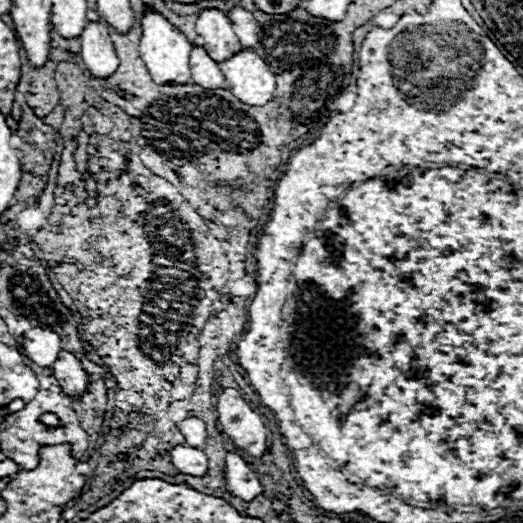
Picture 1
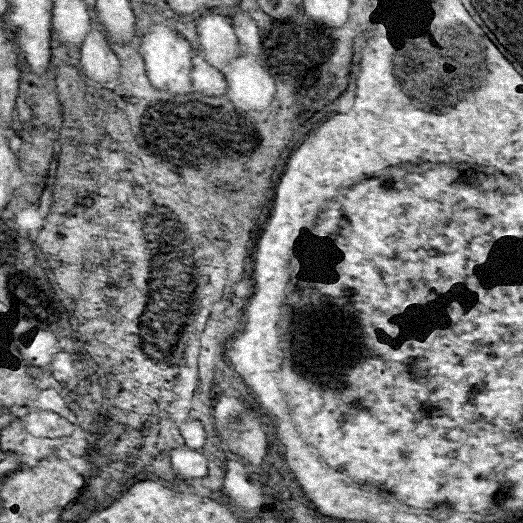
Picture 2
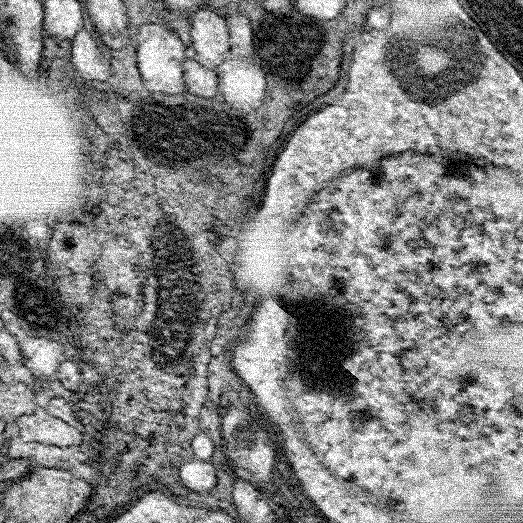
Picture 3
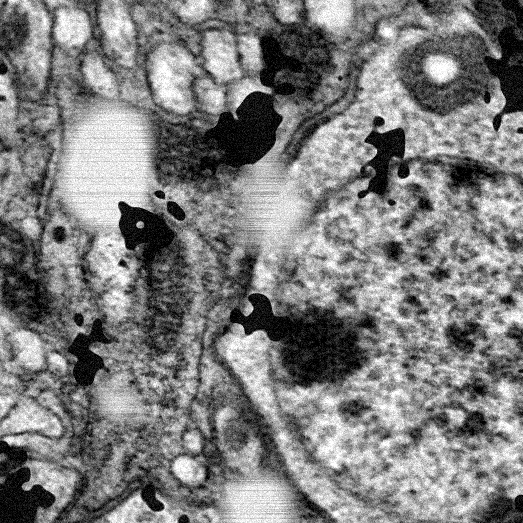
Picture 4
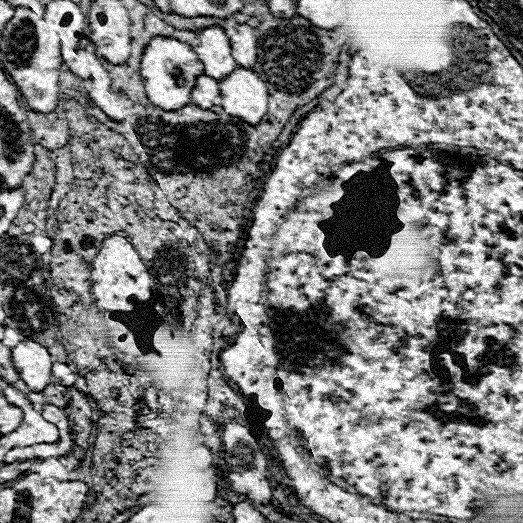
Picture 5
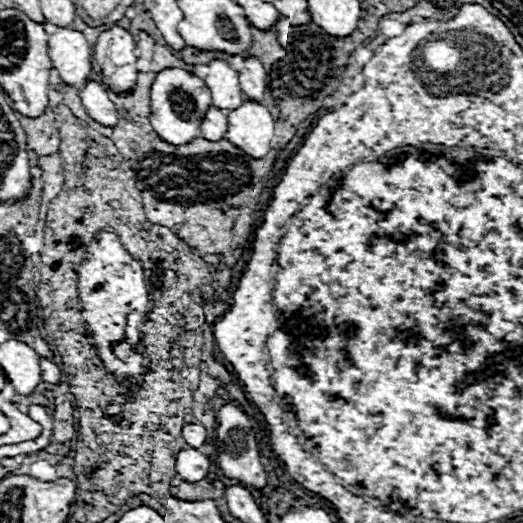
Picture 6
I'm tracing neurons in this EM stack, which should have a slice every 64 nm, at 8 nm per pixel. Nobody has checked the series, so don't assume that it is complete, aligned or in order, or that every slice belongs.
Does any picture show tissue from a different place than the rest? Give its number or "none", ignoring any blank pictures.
none

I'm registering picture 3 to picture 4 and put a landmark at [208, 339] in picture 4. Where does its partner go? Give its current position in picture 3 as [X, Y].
[217, 348]

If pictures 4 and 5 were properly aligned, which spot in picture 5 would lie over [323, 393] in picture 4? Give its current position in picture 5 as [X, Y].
[314, 380]

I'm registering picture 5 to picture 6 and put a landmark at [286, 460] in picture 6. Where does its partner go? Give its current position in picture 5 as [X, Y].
[293, 485]

